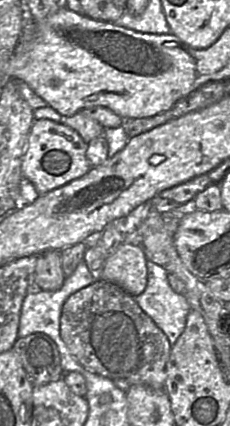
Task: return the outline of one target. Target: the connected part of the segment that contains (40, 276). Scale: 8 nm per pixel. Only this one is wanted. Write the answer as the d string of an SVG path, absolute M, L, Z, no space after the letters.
M49 250L38 255L34 274L36 286L43 291L58 290L63 285L65 278L60 251Z

